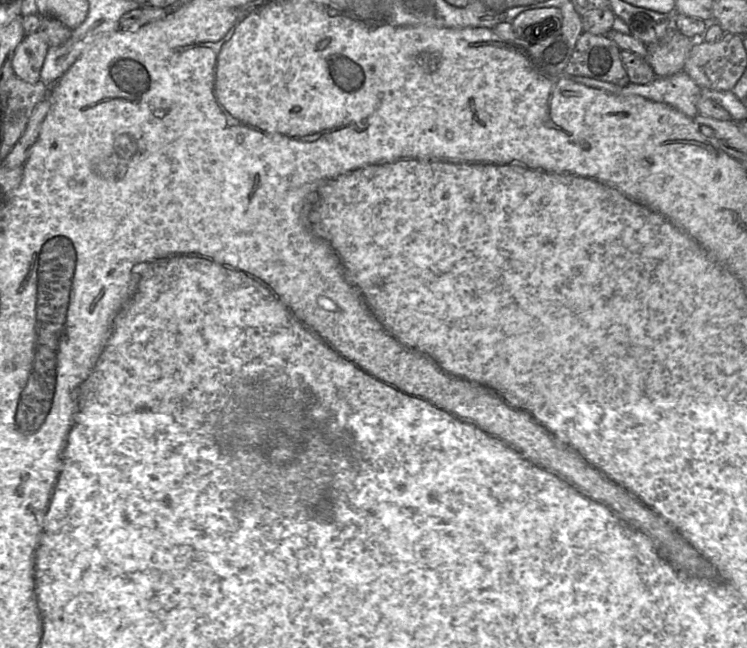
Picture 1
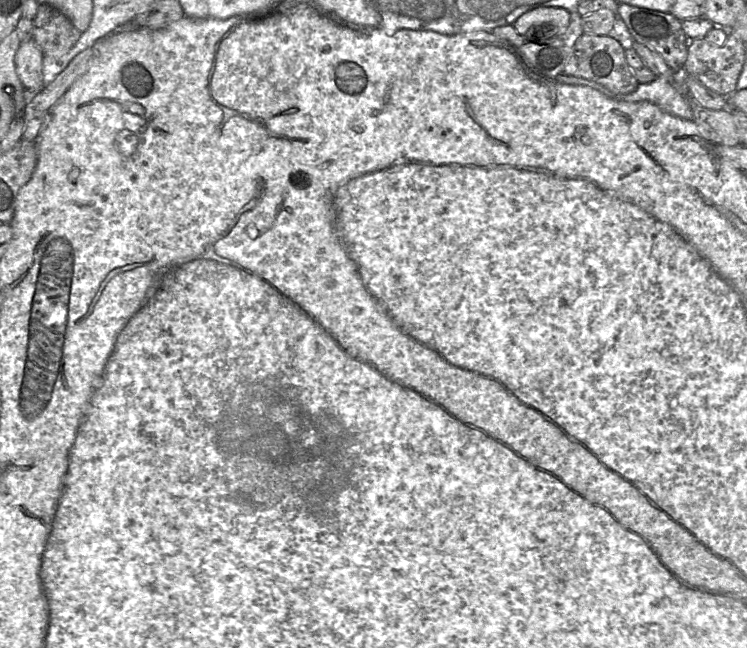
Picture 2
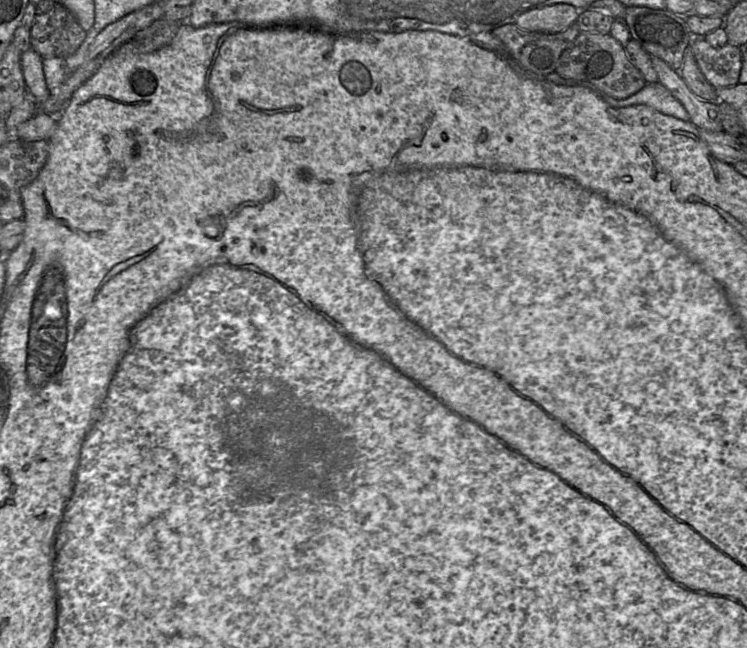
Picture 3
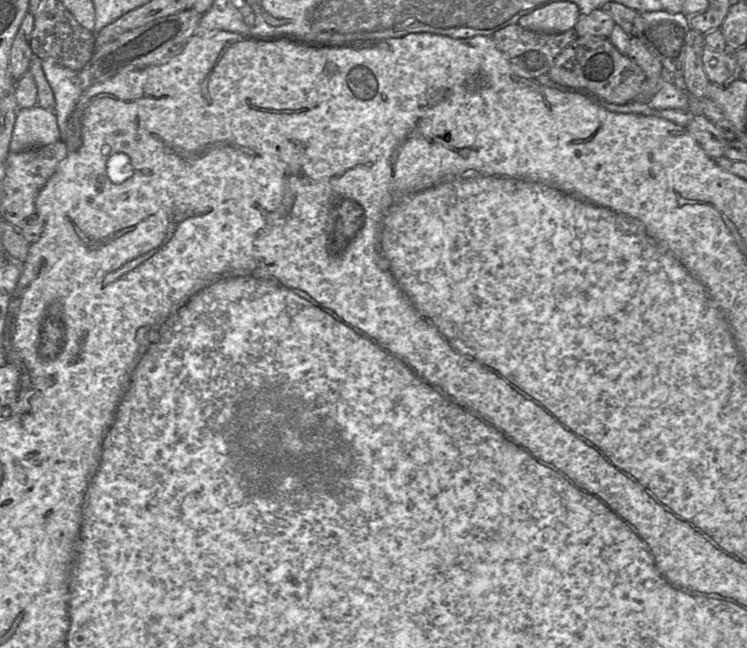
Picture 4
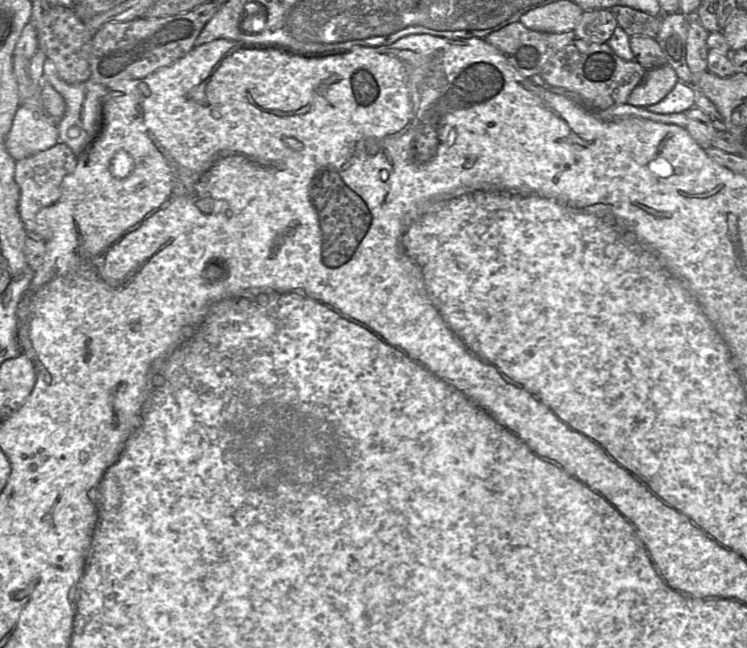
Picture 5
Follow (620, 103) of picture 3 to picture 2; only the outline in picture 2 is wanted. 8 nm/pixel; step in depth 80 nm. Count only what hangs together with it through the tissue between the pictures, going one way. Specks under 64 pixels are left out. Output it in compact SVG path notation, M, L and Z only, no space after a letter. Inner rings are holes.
M678 69L671 71L671 77L657 76L652 82L649 83L639 83L637 88L627 94L617 94L609 90L608 88L602 86L595 81L591 81L582 77L566 75L561 73L554 78L556 81L564 84L573 84L573 85L585 85L591 88L594 88L604 95L613 98L615 100L622 100L626 102L638 102L638 101L647 101L655 104L662 110L677 116L681 119L691 120L692 119L692 108L690 105L689 97L685 90L685 70Z

